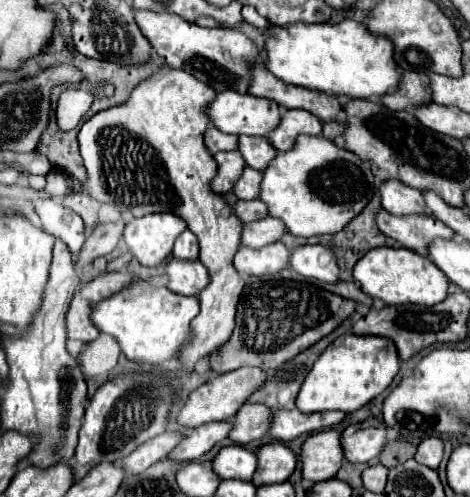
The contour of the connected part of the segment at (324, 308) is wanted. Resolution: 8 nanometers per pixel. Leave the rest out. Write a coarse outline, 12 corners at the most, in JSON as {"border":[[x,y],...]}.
{"border":[[258,279],[216,373],[276,369],[352,317],[320,285]]}

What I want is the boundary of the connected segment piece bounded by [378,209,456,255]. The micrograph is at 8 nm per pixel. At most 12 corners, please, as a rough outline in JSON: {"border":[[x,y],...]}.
{"border":[[378,213],[378,227],[402,247],[428,255],[454,231],[428,215]]}

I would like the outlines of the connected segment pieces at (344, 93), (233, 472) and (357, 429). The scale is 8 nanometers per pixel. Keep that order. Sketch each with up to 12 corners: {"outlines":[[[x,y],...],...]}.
{"outlines":[[[364,21],[270,25],[266,69],[374,99],[402,79]],[[228,445],[212,459],[220,479],[252,481],[256,455]],[[376,419],[346,427],[340,441],[350,463],[376,459],[386,427]]]}

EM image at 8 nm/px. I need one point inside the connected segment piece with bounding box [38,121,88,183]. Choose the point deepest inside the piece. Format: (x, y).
(61, 148)

